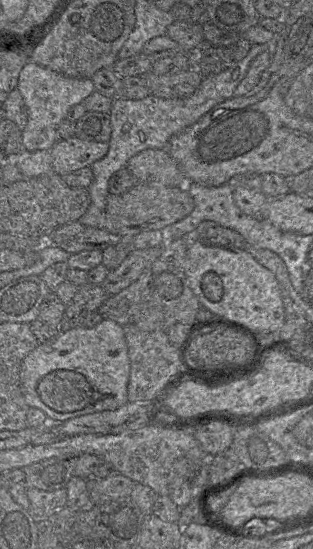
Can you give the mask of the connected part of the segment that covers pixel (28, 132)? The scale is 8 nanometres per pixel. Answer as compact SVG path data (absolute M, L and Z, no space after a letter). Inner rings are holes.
M31 61L22 68L17 89L27 108L28 120L22 129L22 148L28 151L50 150L57 142L58 125L66 118L69 109L96 91L91 78L68 77Z

